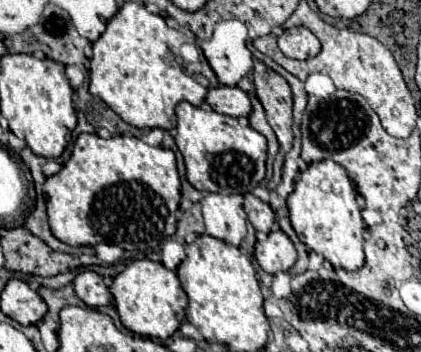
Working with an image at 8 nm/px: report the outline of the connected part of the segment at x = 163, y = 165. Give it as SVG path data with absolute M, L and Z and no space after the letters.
M79 134L73 144L71 158L63 168L43 182L43 194L47 196L47 216L53 236L69 246L83 244L117 244L127 252L133 250L159 250L161 244L175 234L177 208L181 200L181 182L175 166L175 154L171 150L149 146L135 136L115 134L111 138L99 138L97 134Z

